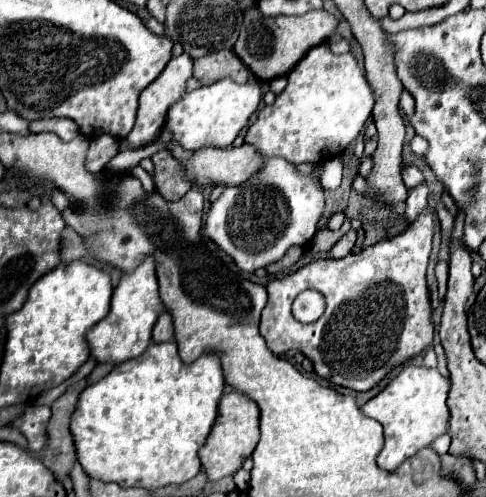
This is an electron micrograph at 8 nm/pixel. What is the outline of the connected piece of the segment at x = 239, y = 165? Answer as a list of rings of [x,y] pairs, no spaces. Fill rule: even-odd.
[[[248,143],[226,149],[208,147],[182,163],[188,177],[200,185],[240,185],[256,175],[262,165],[264,157]]]

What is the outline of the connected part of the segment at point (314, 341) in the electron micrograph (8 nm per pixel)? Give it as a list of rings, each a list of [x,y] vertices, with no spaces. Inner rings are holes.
[[[426,207],[418,215],[418,219],[412,225],[408,225],[406,231],[402,231],[392,239],[378,241],[376,245],[366,247],[360,253],[348,253],[342,259],[316,259],[282,279],[270,281],[266,285],[268,305],[262,311],[262,323],[260,323],[260,333],[268,349],[272,349],[276,355],[296,349],[314,363],[314,371],[320,377],[328,379],[334,385],[348,387],[354,391],[372,389],[394,367],[402,365],[410,357],[428,349],[432,343],[434,327],[432,327],[430,295],[426,287],[426,265],[432,249],[434,227],[436,227],[434,211]],[[306,289],[316,289],[326,299],[326,313],[316,323],[310,325],[296,321],[290,311],[294,297]]]

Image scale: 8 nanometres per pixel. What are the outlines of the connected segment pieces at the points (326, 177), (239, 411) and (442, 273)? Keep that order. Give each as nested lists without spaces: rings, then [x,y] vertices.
[[[332,157],[322,167],[324,167],[324,173],[320,177],[322,189],[324,191],[338,189],[340,187],[340,179],[342,179],[342,163],[340,163],[340,159],[338,157]]]
[[[232,391],[232,393],[222,395],[222,399],[218,403],[218,415],[216,415],[214,427],[212,427],[206,443],[198,451],[202,467],[208,475],[208,481],[218,481],[226,475],[236,473],[242,467],[244,459],[248,459],[252,455],[252,451],[256,449],[258,439],[260,439],[258,419],[260,419],[260,411],[256,407],[256,403],[248,401],[242,393]]]
[[[443,260],[436,265],[436,279],[438,279],[438,296],[440,299],[445,297],[448,281],[448,262]]]

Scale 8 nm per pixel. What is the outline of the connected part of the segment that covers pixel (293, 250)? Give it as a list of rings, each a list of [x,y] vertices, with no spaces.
[[[292,245],[292,247],[286,251],[286,255],[284,255],[282,259],[278,259],[276,263],[268,265],[268,267],[266,267],[266,271],[272,275],[272,273],[278,273],[278,271],[282,271],[282,269],[288,269],[288,267],[292,267],[292,265],[300,259],[300,255],[302,255],[302,253],[304,253],[304,249],[302,249],[302,247]]]

